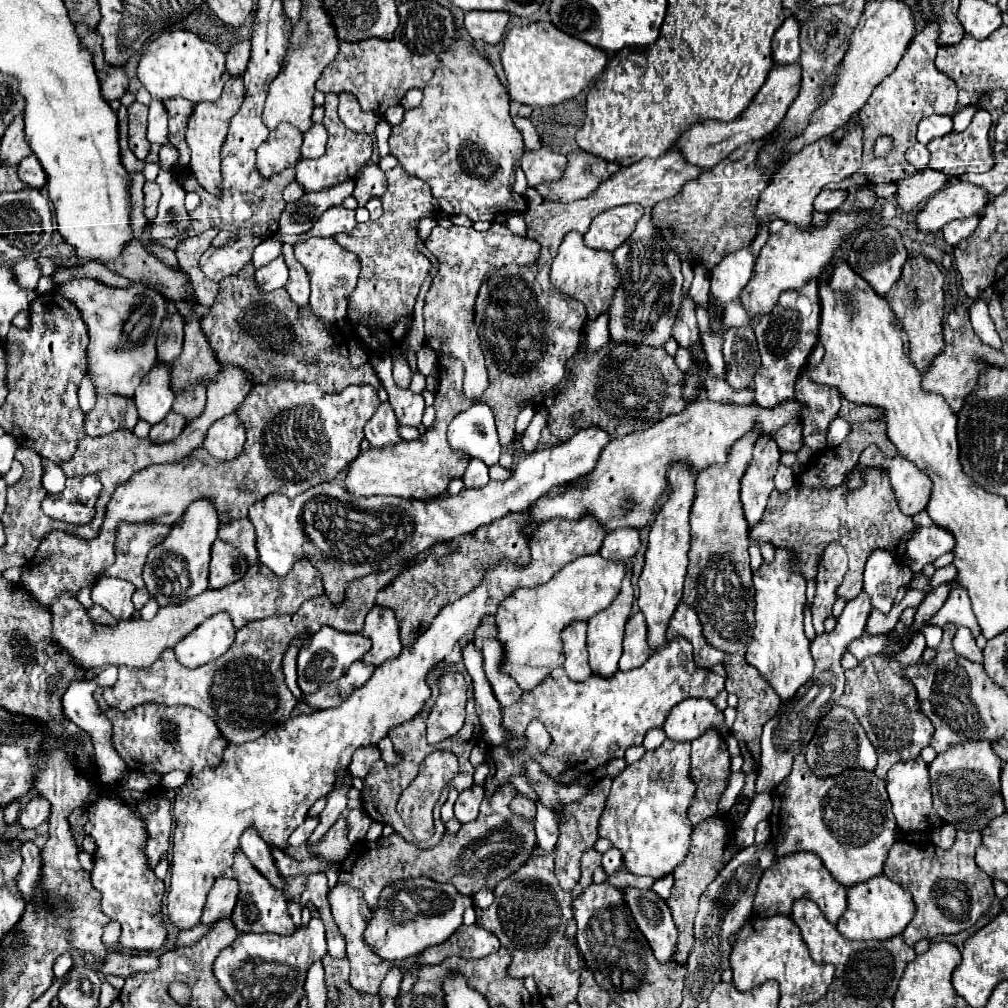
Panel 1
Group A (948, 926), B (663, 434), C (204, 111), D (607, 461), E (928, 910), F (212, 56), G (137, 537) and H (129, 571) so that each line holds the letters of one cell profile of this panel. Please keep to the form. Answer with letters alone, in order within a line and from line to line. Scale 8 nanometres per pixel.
A E
B D
C
F
G H

